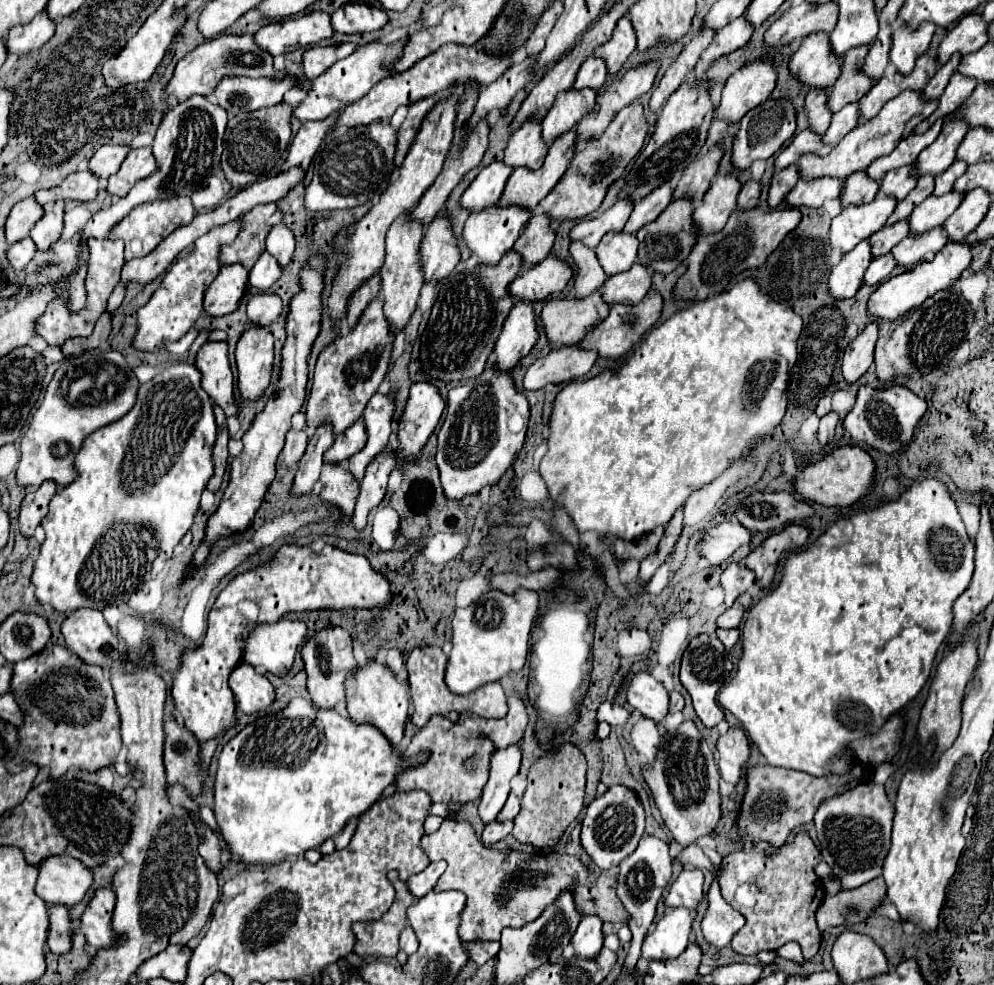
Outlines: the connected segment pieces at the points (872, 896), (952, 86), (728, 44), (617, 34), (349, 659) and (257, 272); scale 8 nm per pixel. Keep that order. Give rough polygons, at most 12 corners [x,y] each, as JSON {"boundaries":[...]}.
{"boundaries":[[[883,877],[827,895],[817,909],[827,927],[867,919],[885,899]],[[961,73],[951,77],[935,113],[915,127],[925,133],[939,117],[953,113],[977,83]],[[737,17],[717,31],[695,65],[705,83],[717,59],[745,47],[753,27]],[[621,17],[611,41],[593,55],[605,59],[615,75],[635,51],[635,31]],[[323,629],[303,645],[307,689],[319,709],[347,701],[357,671],[349,633]],[[267,251],[249,271],[249,283],[267,291],[281,267]]]}

